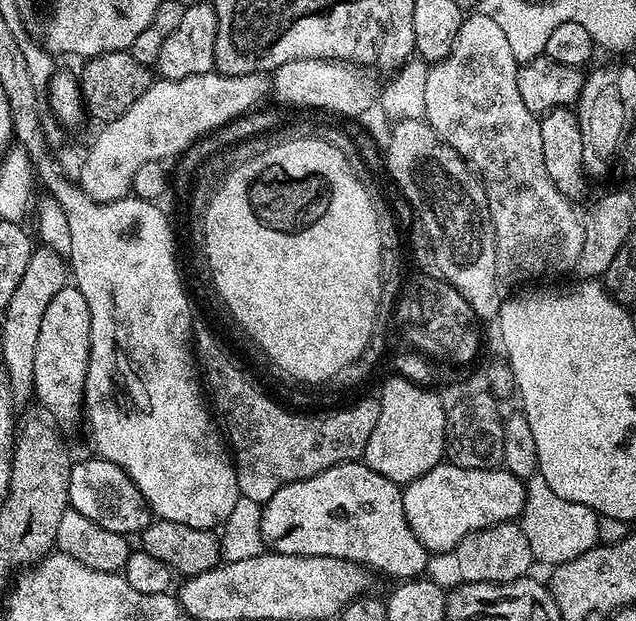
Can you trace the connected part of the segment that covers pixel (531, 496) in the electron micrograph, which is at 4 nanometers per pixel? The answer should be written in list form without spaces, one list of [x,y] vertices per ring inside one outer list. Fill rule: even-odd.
[[[534,473],[525,481],[525,508],[520,517],[520,527],[524,530],[528,544],[532,547],[535,561],[563,564],[579,557],[597,545],[599,516],[588,506],[569,502],[560,498],[544,479],[542,473]]]

